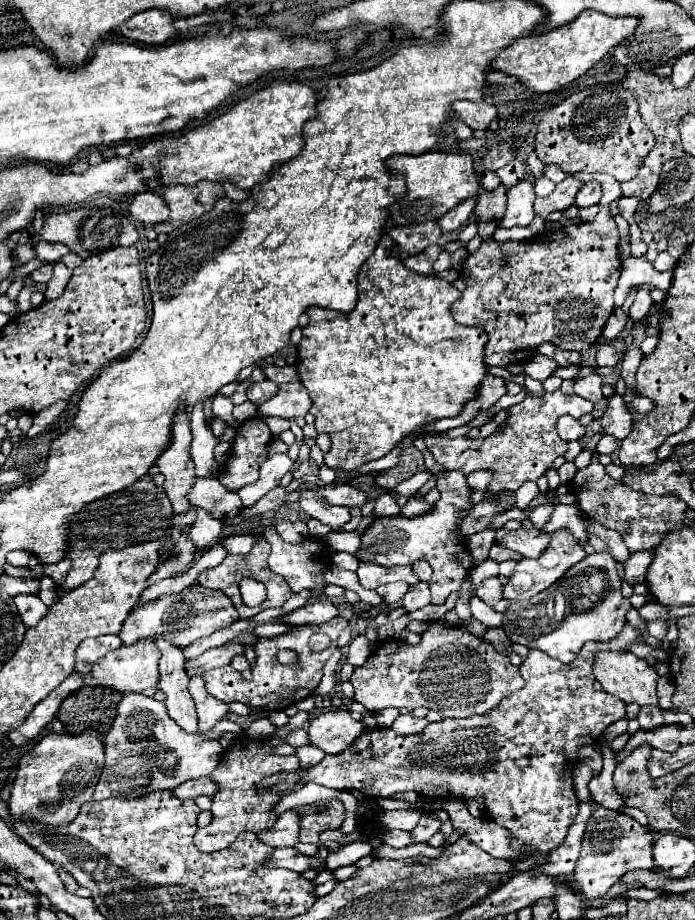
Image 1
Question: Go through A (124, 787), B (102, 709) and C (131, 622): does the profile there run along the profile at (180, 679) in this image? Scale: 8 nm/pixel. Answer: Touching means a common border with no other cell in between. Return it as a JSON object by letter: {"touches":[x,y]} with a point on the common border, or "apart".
{"A":{"touches":[175,721]},"B":"apart","C":{"touches":[170,642]}}

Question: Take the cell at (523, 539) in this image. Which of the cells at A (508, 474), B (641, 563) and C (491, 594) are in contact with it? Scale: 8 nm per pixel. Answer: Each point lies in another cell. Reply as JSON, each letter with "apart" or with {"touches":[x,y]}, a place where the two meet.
{"A":"apart","B":"apart","C":"apart"}

